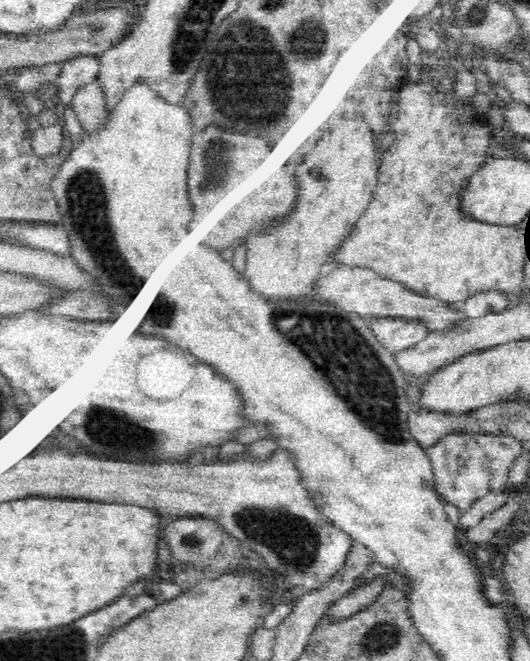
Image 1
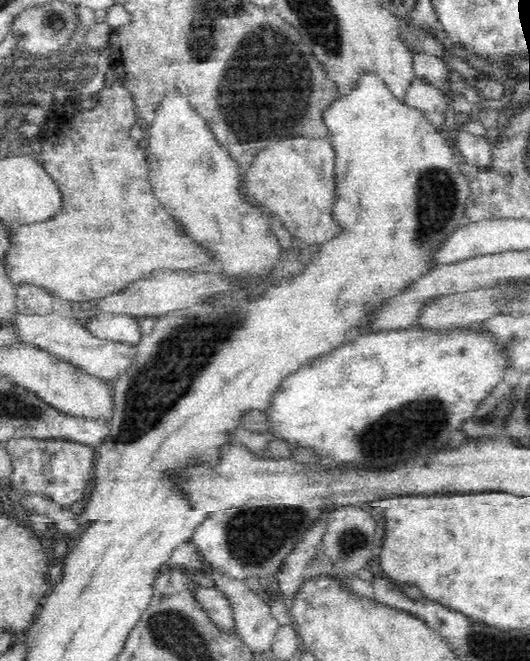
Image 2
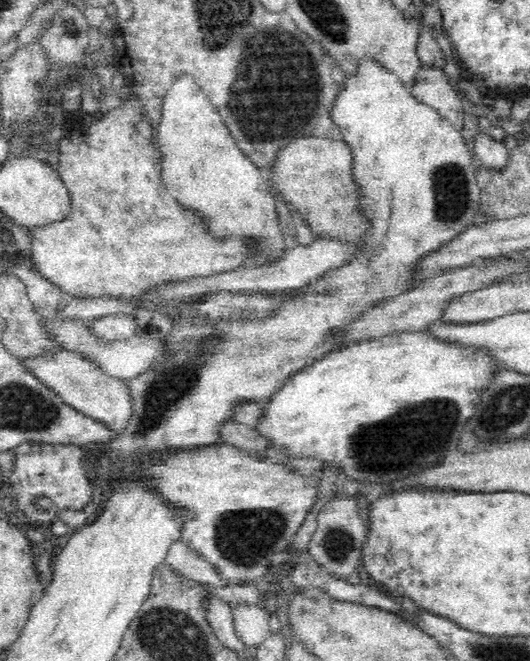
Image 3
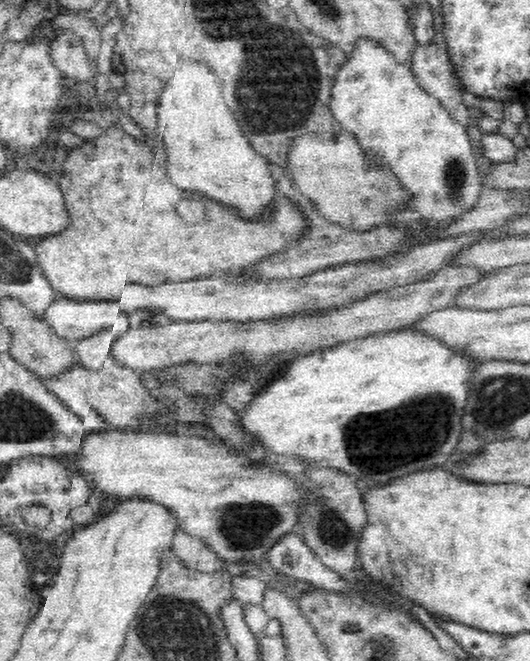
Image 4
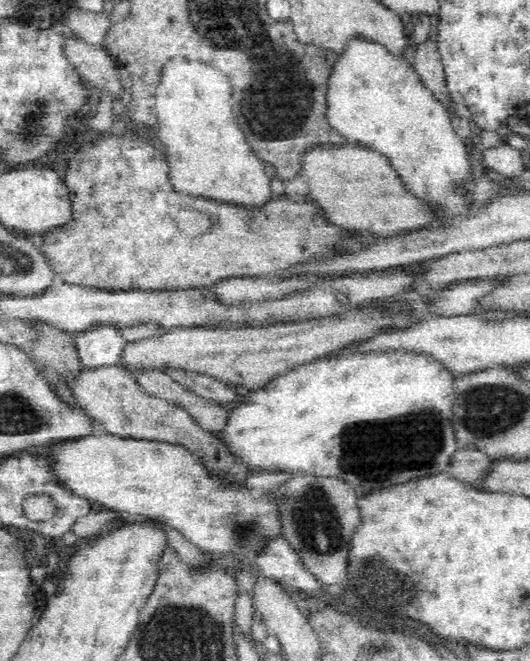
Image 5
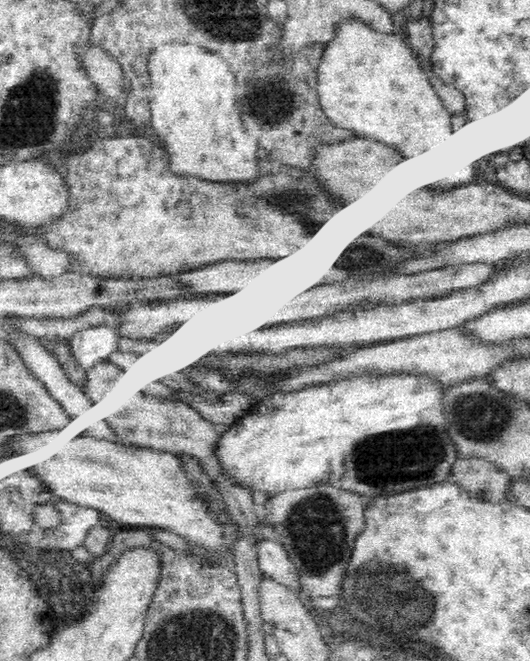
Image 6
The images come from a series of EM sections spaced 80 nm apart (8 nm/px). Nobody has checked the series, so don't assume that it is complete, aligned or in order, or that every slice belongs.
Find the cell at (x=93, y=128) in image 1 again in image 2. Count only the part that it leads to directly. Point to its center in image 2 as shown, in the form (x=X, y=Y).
(x=427, y=99)

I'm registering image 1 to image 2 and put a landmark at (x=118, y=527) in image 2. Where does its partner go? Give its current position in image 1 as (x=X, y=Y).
(x=429, y=536)

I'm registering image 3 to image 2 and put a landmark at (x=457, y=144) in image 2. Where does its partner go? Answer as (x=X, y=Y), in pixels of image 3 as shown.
(x=467, y=143)

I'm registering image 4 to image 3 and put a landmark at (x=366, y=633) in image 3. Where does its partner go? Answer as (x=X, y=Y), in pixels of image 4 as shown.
(x=368, y=625)

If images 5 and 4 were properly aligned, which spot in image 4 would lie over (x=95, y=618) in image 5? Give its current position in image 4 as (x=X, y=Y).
(x=97, y=610)

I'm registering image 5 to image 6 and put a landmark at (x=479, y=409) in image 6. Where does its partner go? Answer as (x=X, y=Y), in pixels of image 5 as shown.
(x=474, y=402)

